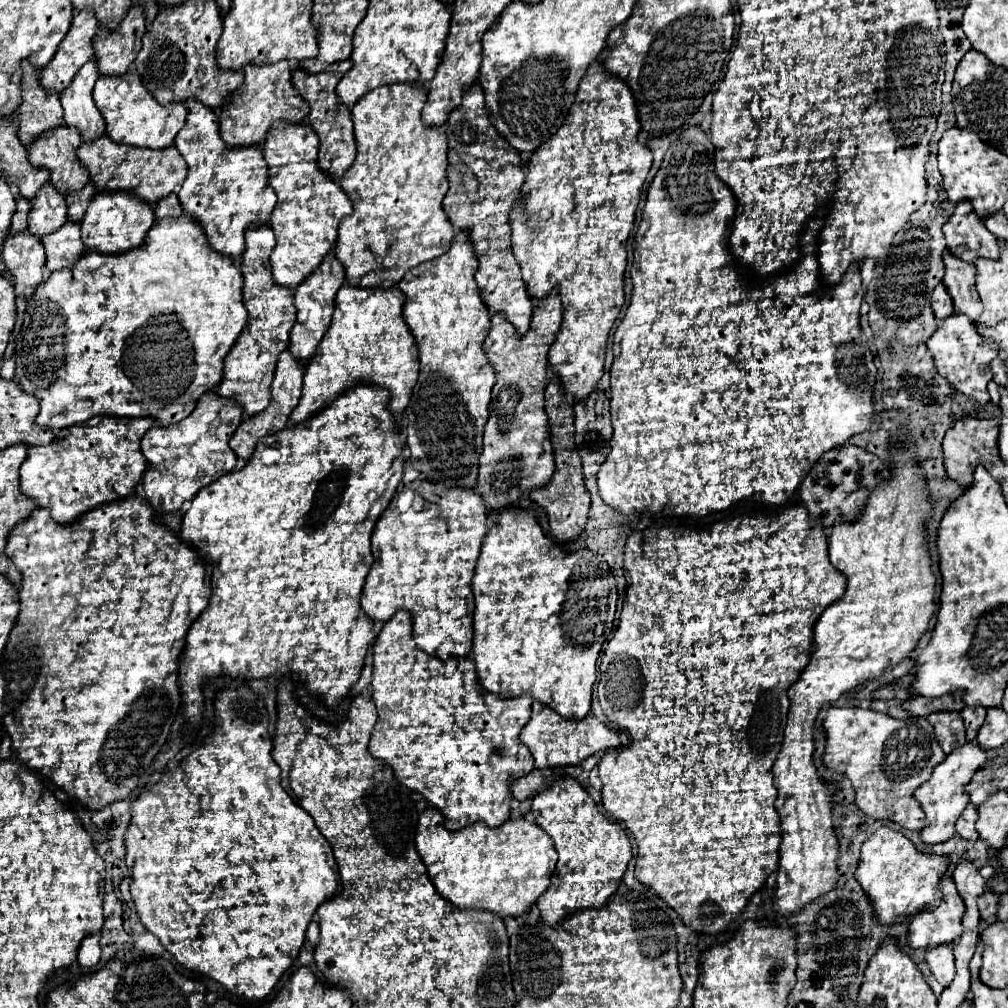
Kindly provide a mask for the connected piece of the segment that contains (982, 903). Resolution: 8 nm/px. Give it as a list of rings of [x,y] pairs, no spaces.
[[[986,890],[986,892],[978,898],[978,908],[980,908],[982,920],[984,920],[986,924],[990,924],[990,922],[996,920],[996,902],[998,902],[998,894],[992,892],[992,890]]]

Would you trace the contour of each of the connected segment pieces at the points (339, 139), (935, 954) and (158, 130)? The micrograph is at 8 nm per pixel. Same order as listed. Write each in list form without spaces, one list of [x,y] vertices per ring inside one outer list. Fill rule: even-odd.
[[[340,62],[334,66],[328,66],[322,74],[306,74],[304,70],[296,68],[292,74],[292,86],[296,88],[296,92],[310,104],[310,126],[312,130],[318,134],[320,138],[320,146],[318,146],[318,168],[330,176],[332,180],[340,180],[352,166],[354,156],[356,156],[356,142],[354,142],[354,132],[352,132],[352,118],[350,118],[350,110],[346,110],[346,106],[342,106],[342,102],[338,102],[334,90],[336,90],[336,82],[344,76],[344,68],[348,68],[350,62]]]
[[[954,942],[940,944],[928,950],[926,962],[942,986],[948,986],[954,980]]]
[[[124,74],[118,78],[106,78],[100,76],[94,86],[94,102],[104,116],[106,122],[106,136],[116,144],[126,146],[138,146],[138,148],[152,148],[152,150],[164,150],[174,146],[176,132],[186,122],[186,106],[170,106],[160,108],[150,94],[146,94],[146,88],[142,86],[140,78],[136,74]]]

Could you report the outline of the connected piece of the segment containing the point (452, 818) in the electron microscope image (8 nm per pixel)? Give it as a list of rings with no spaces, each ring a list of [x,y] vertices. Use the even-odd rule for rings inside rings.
[[[400,612],[390,618],[374,642],[374,676],[372,702],[378,710],[378,722],[372,730],[368,752],[388,764],[400,784],[418,792],[428,804],[442,812],[446,830],[460,830],[474,822],[484,822],[488,828],[498,828],[510,818],[512,792],[510,786],[522,774],[534,770],[530,752],[520,742],[518,734],[530,720],[532,698],[502,700],[478,684],[474,662],[468,658],[432,658],[422,652],[412,638],[410,614]]]

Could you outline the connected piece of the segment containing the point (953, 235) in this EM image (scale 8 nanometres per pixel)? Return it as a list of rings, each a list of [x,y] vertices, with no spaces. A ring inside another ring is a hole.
[[[968,200],[956,204],[956,210],[944,224],[942,232],[950,252],[966,262],[974,262],[974,258],[980,256],[998,258],[996,236],[988,232]]]

